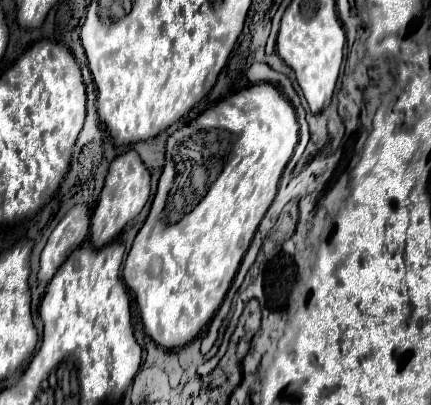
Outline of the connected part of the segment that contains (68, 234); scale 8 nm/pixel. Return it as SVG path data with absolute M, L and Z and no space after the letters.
M74 206L50 234L42 256L38 280L48 284L60 264L86 240L90 230L90 210L84 206Z

